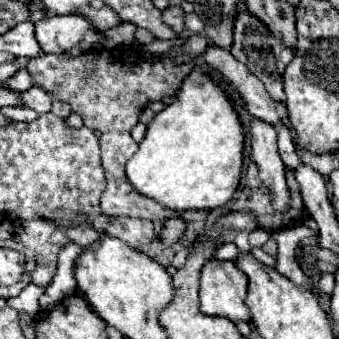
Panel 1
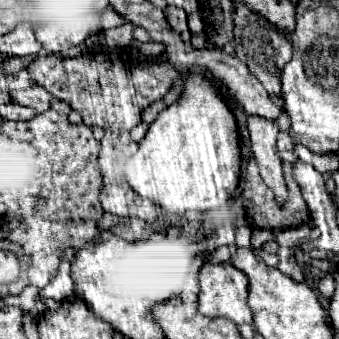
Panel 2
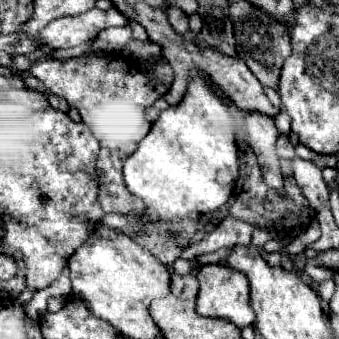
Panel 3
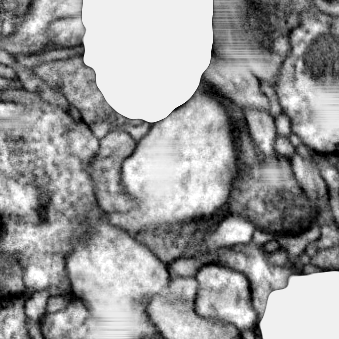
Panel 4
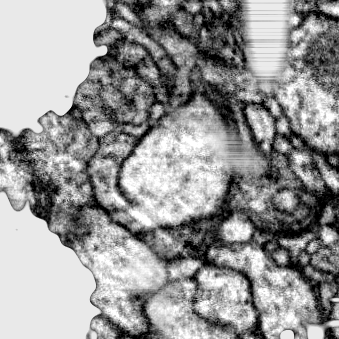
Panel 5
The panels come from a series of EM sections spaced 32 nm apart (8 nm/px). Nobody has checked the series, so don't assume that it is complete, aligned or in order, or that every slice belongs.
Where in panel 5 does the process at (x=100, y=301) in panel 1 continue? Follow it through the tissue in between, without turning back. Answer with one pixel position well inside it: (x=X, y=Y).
(x=111, y=271)

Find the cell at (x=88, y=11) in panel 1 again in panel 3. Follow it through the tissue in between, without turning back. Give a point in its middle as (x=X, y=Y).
(x=114, y=19)

